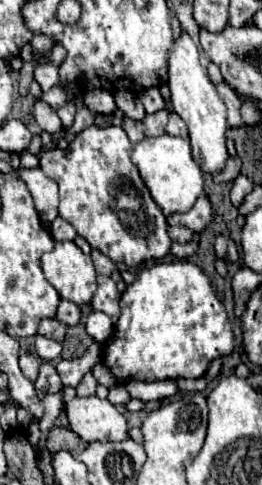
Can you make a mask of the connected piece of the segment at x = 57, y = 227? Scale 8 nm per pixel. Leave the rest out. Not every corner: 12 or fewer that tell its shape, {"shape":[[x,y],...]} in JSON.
{"shape":[[66,219],[52,221],[52,237],[58,241],[72,241],[74,227]]}

